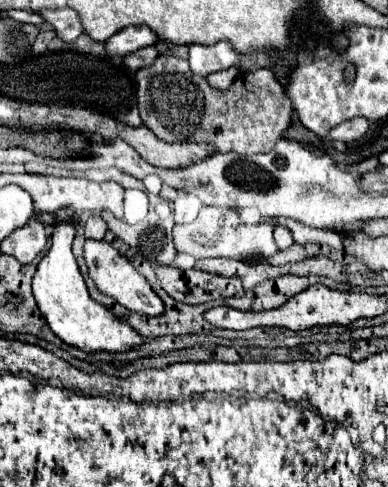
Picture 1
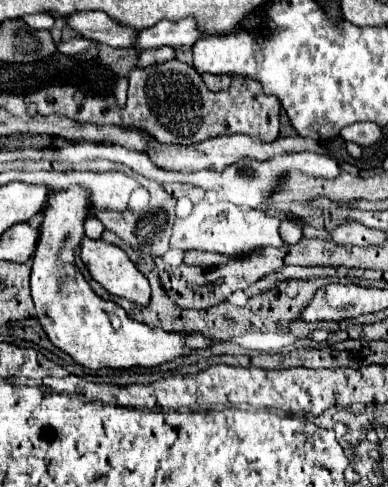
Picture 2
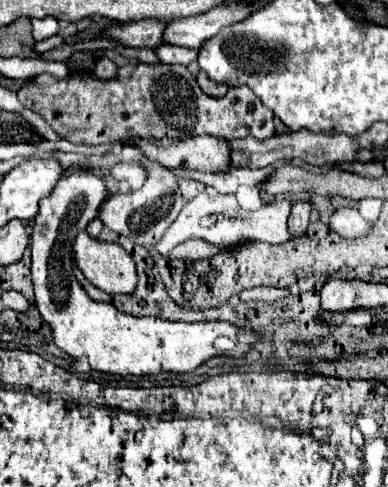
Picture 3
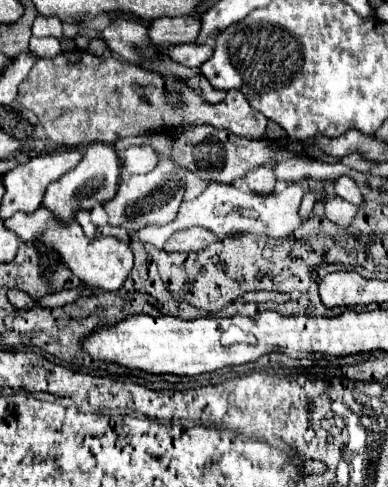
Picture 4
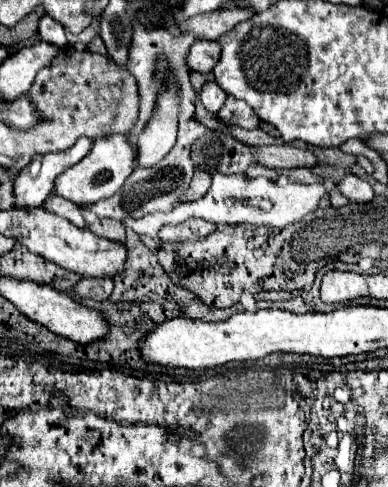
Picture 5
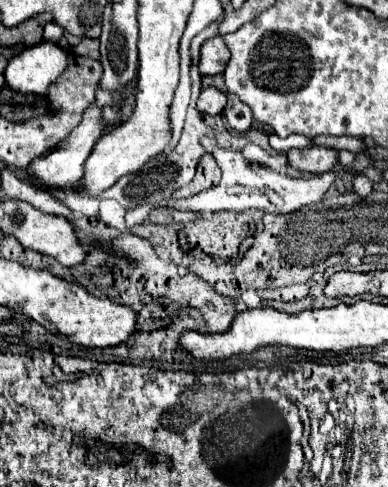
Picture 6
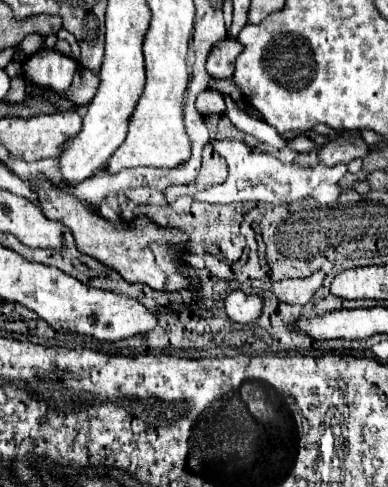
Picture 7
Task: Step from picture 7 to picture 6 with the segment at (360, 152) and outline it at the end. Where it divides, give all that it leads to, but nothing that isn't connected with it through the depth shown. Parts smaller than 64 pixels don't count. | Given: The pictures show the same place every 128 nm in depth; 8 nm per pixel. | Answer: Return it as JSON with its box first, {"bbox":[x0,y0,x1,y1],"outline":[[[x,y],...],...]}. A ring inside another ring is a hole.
{"bbox":[288,148,338,174],"outline":[[[302,148],[302,150],[290,150],[288,154],[288,164],[306,170],[310,174],[324,174],[330,172],[338,164],[338,150],[334,148]]]}

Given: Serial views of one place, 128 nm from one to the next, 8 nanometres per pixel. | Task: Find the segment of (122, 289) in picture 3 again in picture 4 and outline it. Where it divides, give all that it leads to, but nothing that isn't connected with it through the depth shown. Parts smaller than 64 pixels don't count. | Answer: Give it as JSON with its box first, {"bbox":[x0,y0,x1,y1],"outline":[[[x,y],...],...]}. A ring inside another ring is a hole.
{"bbox":[4,206,132,290],"outline":[[[40,206],[32,214],[20,212],[16,216],[10,216],[8,220],[4,220],[4,226],[8,230],[16,232],[16,236],[22,242],[40,244],[40,246],[52,250],[82,282],[96,284],[102,290],[118,290],[132,270],[132,250],[126,242],[122,242],[118,238],[110,238],[110,236],[86,238],[76,220],[68,220],[68,222],[56,220],[56,216],[52,216],[52,212],[48,212],[44,206]]]}

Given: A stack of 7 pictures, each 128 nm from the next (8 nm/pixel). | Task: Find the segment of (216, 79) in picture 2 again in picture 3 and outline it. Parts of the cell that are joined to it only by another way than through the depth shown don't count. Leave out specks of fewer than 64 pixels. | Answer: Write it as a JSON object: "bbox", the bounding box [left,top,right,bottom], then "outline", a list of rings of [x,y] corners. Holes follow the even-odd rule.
{"bbox":[196,72,228,98],"outline":[[[200,72],[196,80],[198,80],[198,86],[202,88],[202,92],[208,94],[208,96],[212,96],[212,98],[222,98],[228,92],[226,84],[216,84],[216,82],[208,80],[208,76],[204,72]]]}

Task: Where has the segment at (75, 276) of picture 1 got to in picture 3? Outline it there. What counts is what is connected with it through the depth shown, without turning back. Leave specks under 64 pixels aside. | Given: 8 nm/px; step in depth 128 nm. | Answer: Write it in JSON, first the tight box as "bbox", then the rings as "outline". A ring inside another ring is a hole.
{"bbox":[32,168,262,374],"outline":[[[70,168],[64,172],[64,176],[58,180],[56,188],[50,196],[40,200],[40,212],[34,218],[32,226],[32,282],[36,292],[36,308],[44,316],[44,320],[52,328],[52,336],[58,348],[68,352],[72,358],[86,358],[92,366],[92,370],[108,372],[108,374],[158,374],[158,372],[192,372],[206,360],[214,356],[228,356],[228,358],[242,358],[246,356],[254,344],[262,338],[260,332],[250,328],[238,328],[230,322],[170,322],[160,318],[136,318],[118,312],[112,304],[94,302],[88,298],[84,288],[80,288],[78,280],[72,274],[72,242],[80,230],[86,230],[88,222],[98,216],[100,204],[106,200],[106,180],[100,174],[94,174],[92,170],[82,168]]]}

